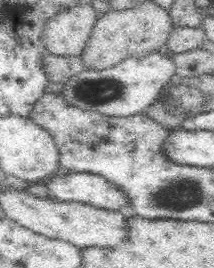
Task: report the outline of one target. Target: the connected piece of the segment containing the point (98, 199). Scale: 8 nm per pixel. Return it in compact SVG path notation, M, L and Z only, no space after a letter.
M68 172L54 175L41 182L49 190L48 197L54 201L77 201L95 208L119 210L127 205L125 195L115 184L90 172Z

